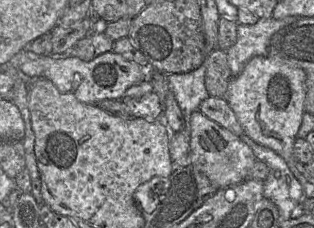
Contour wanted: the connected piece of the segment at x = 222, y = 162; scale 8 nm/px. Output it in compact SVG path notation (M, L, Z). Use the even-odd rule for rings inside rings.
M200 110L190 116L190 162L191 165L218 188L236 185L249 178L256 157L240 137L210 120Z

